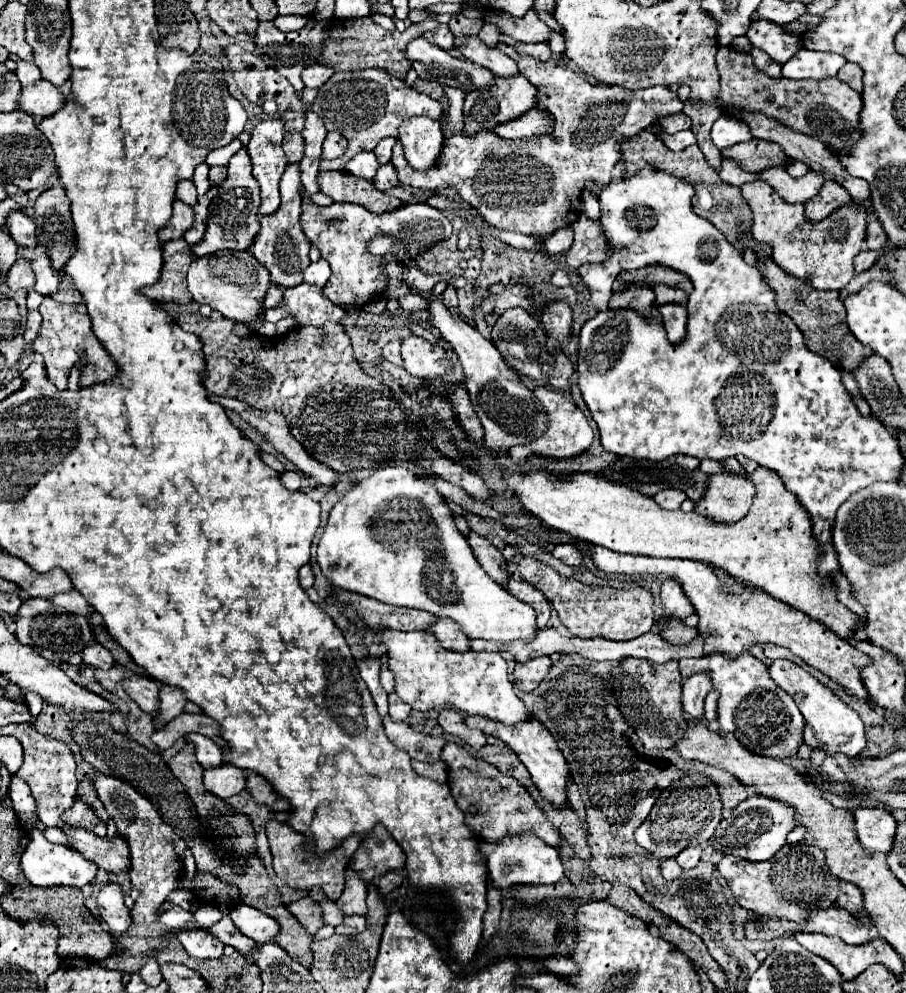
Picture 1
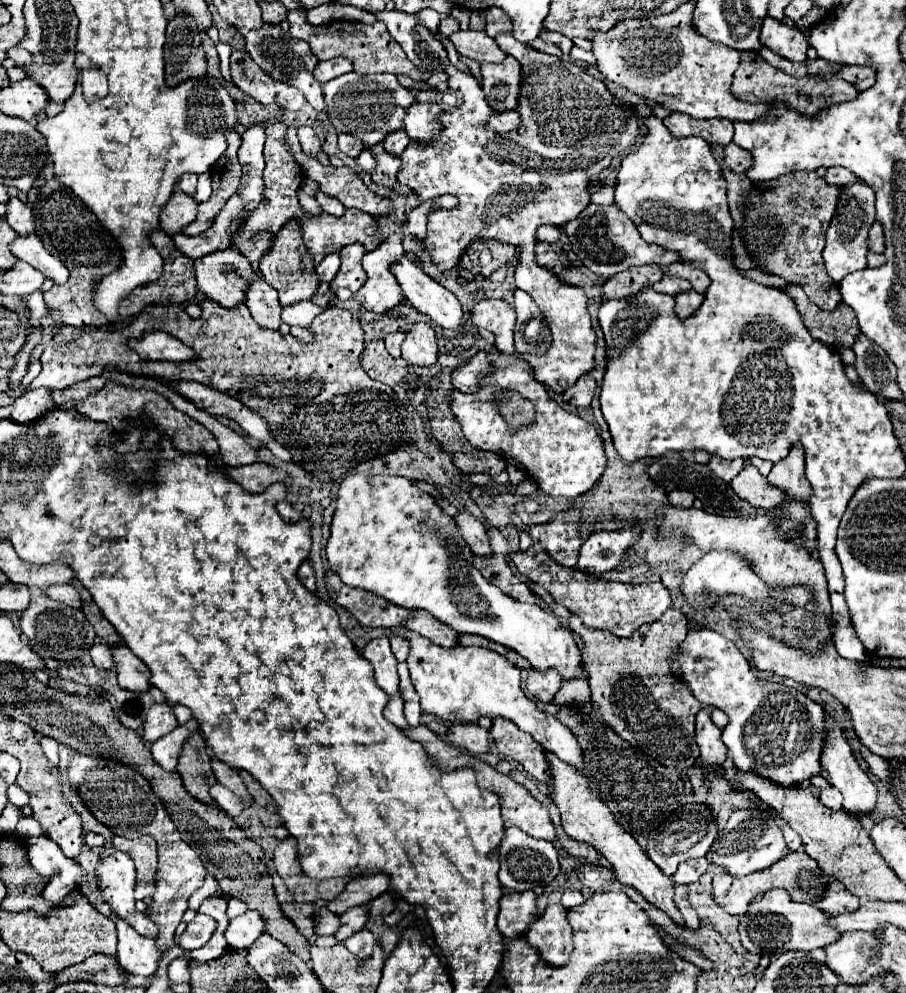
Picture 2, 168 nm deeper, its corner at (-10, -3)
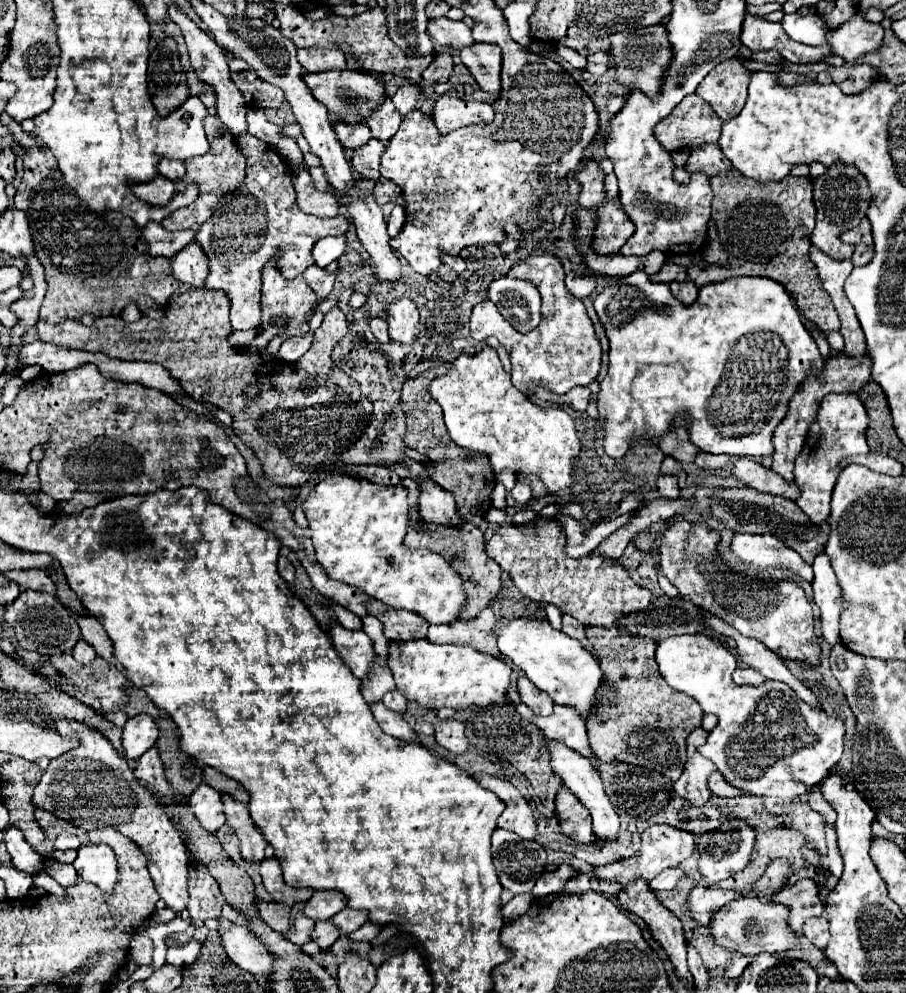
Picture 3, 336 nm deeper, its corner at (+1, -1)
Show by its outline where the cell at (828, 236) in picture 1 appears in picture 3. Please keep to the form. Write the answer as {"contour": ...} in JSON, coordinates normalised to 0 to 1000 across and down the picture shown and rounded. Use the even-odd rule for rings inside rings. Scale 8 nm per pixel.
{"contour":[[[934,165],[914,167],[912,175],[898,181],[898,203],[901,203],[901,230],[896,234],[896,246],[905,250],[909,256],[927,256],[927,236],[947,228],[956,218],[962,195],[958,191],[956,179],[943,169]]]}

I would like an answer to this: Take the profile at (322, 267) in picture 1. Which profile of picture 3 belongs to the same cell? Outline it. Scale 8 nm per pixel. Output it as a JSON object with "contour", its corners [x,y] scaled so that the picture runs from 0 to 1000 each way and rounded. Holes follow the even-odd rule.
{"contour":[[[362,238],[362,240],[355,240],[349,244],[344,258],[347,258],[347,264],[351,270],[360,270],[364,264],[373,262],[380,254],[382,254],[382,240],[380,238],[373,238],[373,240]]]}

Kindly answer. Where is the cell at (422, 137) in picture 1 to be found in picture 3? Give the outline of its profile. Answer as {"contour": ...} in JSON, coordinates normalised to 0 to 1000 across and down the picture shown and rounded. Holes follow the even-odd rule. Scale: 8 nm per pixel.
{"contour":[[[457,85],[442,87],[439,93],[433,97],[433,103],[435,103],[437,111],[444,115],[444,119],[461,107],[461,101],[464,101],[464,91]]]}

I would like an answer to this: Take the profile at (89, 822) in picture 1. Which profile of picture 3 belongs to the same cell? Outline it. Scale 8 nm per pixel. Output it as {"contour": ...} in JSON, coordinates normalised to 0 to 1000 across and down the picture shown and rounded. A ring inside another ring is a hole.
{"contour":[[[71,838],[71,840],[66,840],[64,844],[62,844],[62,854],[66,854],[66,856],[75,856],[75,854],[86,854],[91,848],[88,848],[88,844],[86,842],[82,842],[82,840],[75,840],[75,838]]]}

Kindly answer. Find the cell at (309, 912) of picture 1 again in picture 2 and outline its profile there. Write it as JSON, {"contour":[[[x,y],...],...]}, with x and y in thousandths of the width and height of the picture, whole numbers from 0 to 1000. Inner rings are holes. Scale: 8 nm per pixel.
{"contour":[[[319,908],[319,910],[310,910],[310,916],[315,920],[315,924],[319,924],[328,937],[337,943],[337,945],[345,945],[345,910],[328,910],[328,908]]]}

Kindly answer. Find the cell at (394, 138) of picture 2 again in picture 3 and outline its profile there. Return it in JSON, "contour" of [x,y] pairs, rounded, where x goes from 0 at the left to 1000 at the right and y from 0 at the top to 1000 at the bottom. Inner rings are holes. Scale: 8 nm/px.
{"contour":[[[426,99],[424,105],[419,107],[419,111],[411,113],[408,119],[404,121],[406,129],[411,131],[411,139],[415,139],[419,143],[428,143],[439,133],[442,123],[444,123],[444,119],[437,113],[437,109],[433,107],[430,99]]]}

